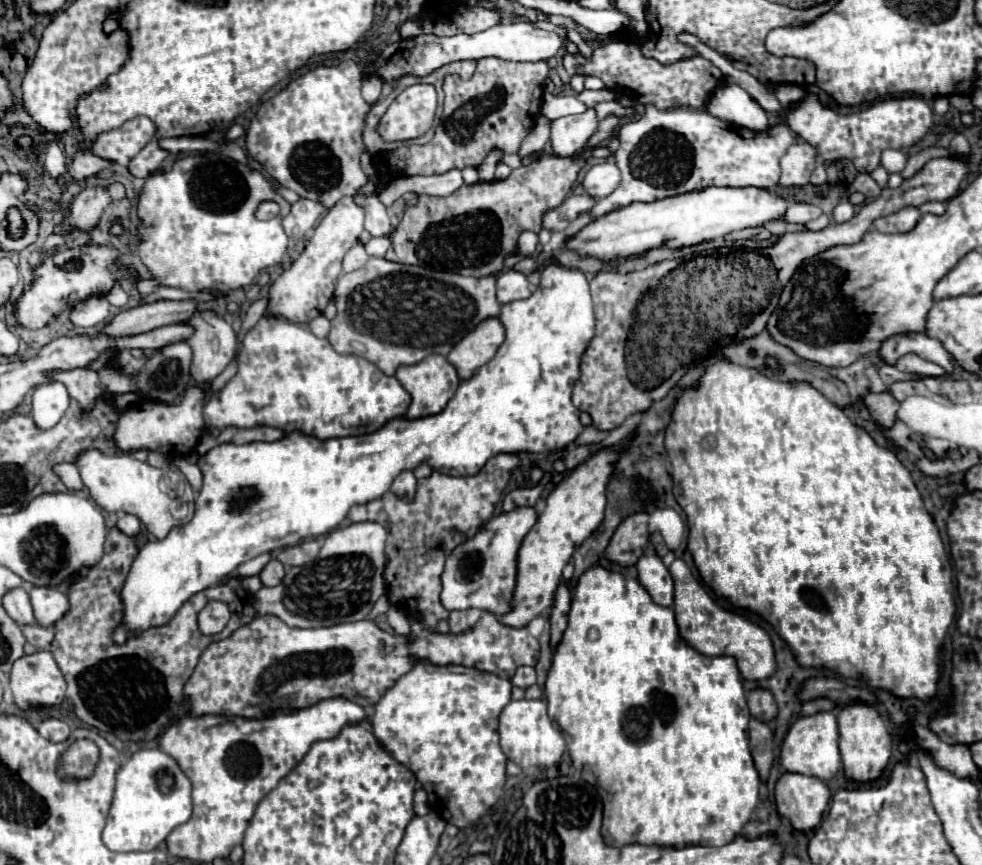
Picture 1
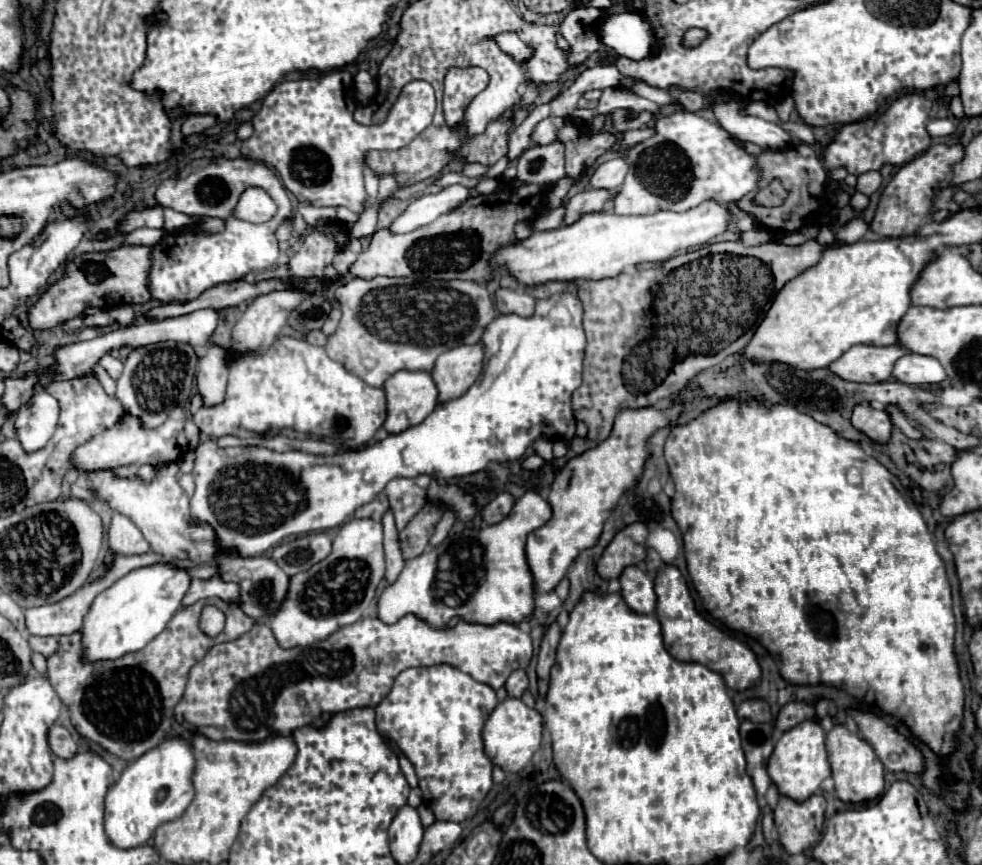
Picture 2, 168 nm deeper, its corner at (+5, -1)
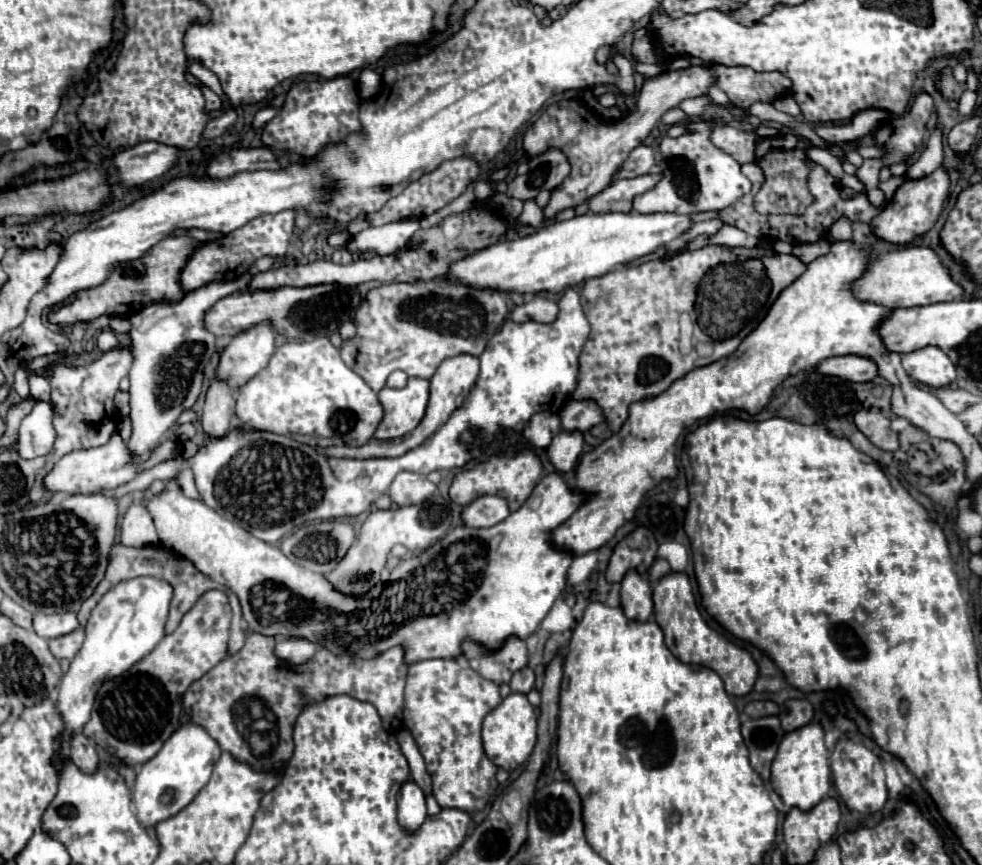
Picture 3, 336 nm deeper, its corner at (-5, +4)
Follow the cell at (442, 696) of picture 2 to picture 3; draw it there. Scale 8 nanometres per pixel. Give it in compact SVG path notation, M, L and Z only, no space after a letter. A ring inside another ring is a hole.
M437 658L409 666L403 722L425 758L433 780L433 796L441 808L473 814L483 810L495 794L497 766L483 752L481 722L499 704L499 686L459 660Z

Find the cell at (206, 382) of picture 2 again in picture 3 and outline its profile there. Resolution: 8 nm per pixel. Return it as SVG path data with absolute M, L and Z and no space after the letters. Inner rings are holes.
M213 380L207 396L205 408L201 414L201 426L205 434L211 438L223 438L231 426L231 418L235 414L235 392L225 386L225 382Z

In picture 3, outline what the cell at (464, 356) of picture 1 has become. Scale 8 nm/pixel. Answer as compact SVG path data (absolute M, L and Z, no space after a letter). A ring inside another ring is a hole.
M459 354L459 356L453 356L453 358L447 358L445 362L441 362L441 366L437 368L435 376L431 378L431 388L429 388L429 404L427 404L427 412L423 416L423 420L419 422L419 426L401 436L401 438L393 438L393 440L369 440L365 446L359 446L359 448L349 448L349 446L331 446L331 448L317 448L317 452L323 452L325 456L335 456L335 458L357 458L357 460L367 460L367 458L397 458L421 446L427 438L431 438L449 418L451 414L463 404L463 400L467 398L471 386L475 384L479 376L479 358L473 358L469 354Z

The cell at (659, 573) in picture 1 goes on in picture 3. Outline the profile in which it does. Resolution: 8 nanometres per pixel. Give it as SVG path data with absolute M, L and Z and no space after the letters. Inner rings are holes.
M629 570L621 582L621 610L629 620L647 622L653 616L651 586L635 570Z

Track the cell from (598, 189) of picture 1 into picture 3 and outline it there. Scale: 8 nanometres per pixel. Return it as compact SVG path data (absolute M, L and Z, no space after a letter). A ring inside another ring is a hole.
M647 144L637 146L629 158L625 160L625 164L621 166L617 178L635 178L635 176L643 176L647 174L651 168L655 166L655 150Z

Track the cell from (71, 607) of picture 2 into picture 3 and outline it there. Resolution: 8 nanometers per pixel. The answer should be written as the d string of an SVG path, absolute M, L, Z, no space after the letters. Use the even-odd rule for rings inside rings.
M75 612L69 614L35 614L33 616L33 630L45 638L59 638L73 632L79 626Z

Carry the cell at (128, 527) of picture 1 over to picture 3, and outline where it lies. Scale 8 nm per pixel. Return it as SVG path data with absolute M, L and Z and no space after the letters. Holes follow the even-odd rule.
M133 504L121 522L121 544L123 546L149 546L157 544L157 530L151 514L143 504Z

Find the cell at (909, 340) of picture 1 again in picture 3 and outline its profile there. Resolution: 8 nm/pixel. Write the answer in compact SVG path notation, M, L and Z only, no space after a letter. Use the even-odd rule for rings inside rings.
M835 356L819 362L817 372L849 382L869 382L877 376L877 366L861 356Z

